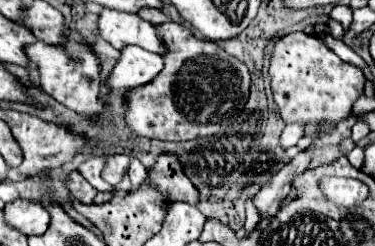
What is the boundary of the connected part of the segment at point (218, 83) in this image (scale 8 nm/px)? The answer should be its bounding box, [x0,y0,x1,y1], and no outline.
[125,23,249,141]

